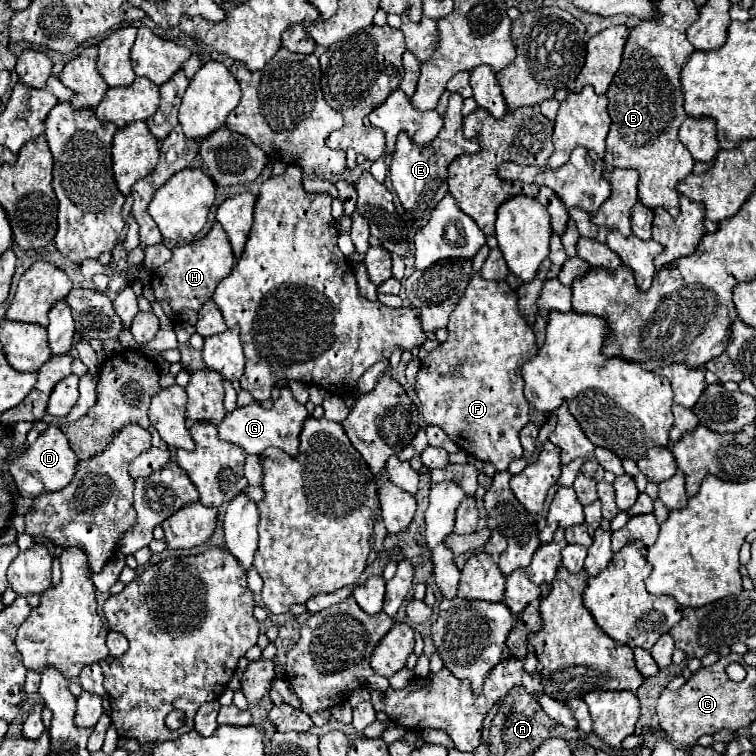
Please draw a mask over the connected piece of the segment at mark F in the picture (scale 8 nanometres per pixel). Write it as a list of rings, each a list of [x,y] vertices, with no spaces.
[[[476,274],[462,300],[450,314],[448,340],[428,354],[422,368],[418,370],[418,398],[422,402],[422,416],[426,424],[440,426],[462,450],[478,456],[480,460],[492,462],[496,470],[506,470],[508,464],[522,456],[522,444],[518,432],[530,422],[530,404],[524,398],[524,380],[520,376],[522,364],[532,360],[538,352],[534,332],[530,324],[520,316],[516,304],[516,290],[506,282],[490,282]]]

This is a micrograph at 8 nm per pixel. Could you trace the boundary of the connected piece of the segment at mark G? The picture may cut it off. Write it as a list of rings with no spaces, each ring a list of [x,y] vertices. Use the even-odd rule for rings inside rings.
[[[288,386],[280,390],[280,398],[274,400],[274,406],[270,410],[262,408],[258,402],[252,402],[250,406],[236,408],[234,412],[226,414],[222,424],[218,426],[218,436],[226,442],[232,442],[236,446],[242,446],[248,454],[262,454],[266,448],[274,446],[284,450],[290,456],[298,454],[300,444],[300,432],[304,428],[304,420],[308,418],[308,410],[304,404],[300,404]]]

